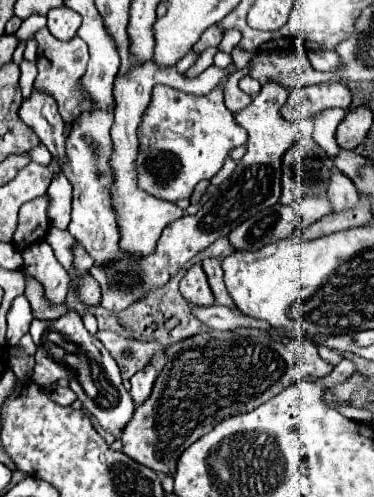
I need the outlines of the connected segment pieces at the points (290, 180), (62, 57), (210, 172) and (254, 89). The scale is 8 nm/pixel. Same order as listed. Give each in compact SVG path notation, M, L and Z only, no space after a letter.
M298 136L282 160L282 204L294 204L304 196L326 198L326 184L334 162L312 140Z
M40 28L34 34L36 42L38 42L38 76L34 82L34 88L38 92L50 94L56 104L58 104L58 112L66 124L66 132L70 132L70 126L74 124L74 120L78 120L84 112L90 112L90 98L86 94L80 94L80 80L86 72L86 64L88 64L88 46L76 36L74 40L68 40L66 44L62 44L60 40L54 40L54 36L50 36L48 28Z
M222 80L222 84L218 84L206 96L194 96L194 94L186 94L186 92L166 88L166 86L154 88L154 96L142 120L142 128L138 128L138 138L140 138L138 186L142 186L142 190L168 202L190 198L196 184L200 180L210 180L222 168L228 152L246 142L248 138L246 130L236 124L234 114L224 106L224 84L226 80Z
M247 75L246 78L242 78L239 81L239 87L244 90L248 95L258 94L261 90L261 83L258 80L254 80L252 76Z

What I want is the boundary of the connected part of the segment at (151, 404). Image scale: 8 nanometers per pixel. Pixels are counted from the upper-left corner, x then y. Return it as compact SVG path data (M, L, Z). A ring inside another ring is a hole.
M238 328L236 332L210 330L208 334L192 336L190 340L166 348L164 356L166 356L166 364L154 384L150 398L146 400L146 404L142 404L142 408L136 408L134 420L130 420L120 440L124 444L122 450L126 456L130 456L138 464L158 474L162 472L170 476L176 474L176 464L180 454L188 446L192 446L198 438L208 434L222 420L236 414L252 412L254 408L268 402L284 388L302 380L316 382L318 378L326 376L332 370L332 366L318 356L318 348L314 346L314 342L306 338L284 338L284 342L280 342L278 338L262 330L250 330L250 328Z

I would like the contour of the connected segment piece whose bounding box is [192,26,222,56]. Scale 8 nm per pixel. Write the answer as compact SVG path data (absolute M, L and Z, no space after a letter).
M210 26L210 28L200 36L200 40L194 44L192 50L194 50L196 56L200 56L202 50L206 50L206 48L218 44L220 40L222 40L222 28L220 28L220 26Z

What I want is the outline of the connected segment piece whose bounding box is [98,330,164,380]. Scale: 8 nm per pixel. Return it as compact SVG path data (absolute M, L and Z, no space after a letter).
M98 332L98 340L106 346L110 356L120 366L122 378L130 380L138 370L148 366L154 358L154 354L164 352L164 346L156 342L140 342L140 340L128 340L116 332Z

